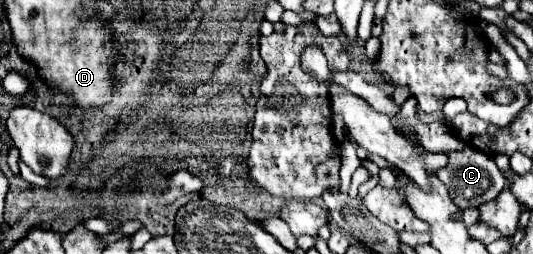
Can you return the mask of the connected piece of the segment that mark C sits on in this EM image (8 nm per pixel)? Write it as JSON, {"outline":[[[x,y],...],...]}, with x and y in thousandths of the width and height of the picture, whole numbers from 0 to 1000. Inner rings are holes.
{"outline":[[[872,579],[869,594],[839,602],[839,618],[842,618],[839,650],[827,657],[820,689],[831,713],[831,728],[839,728],[839,752],[846,760],[846,791],[854,791],[865,823],[899,815],[906,791],[929,783],[940,760],[940,744],[947,736],[947,705],[940,689],[940,673],[932,665],[929,634],[914,602],[906,602],[891,579]]]}

